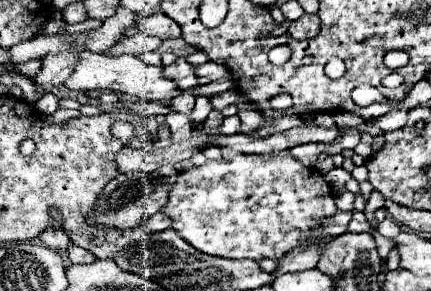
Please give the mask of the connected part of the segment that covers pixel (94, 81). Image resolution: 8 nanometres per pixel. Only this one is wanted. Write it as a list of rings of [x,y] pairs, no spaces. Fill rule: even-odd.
[[[82,51],[80,59],[72,71],[72,75],[64,81],[64,85],[72,91],[90,91],[90,89],[108,89],[108,91],[120,91],[130,97],[136,97],[140,101],[160,101],[164,105],[172,105],[172,99],[180,93],[180,87],[164,77],[162,67],[150,67],[148,63],[140,61],[134,55],[122,55],[122,57],[108,57],[104,53],[92,53]]]

